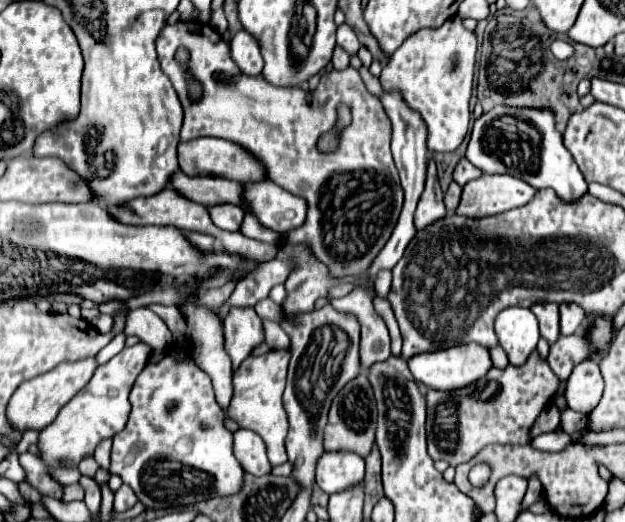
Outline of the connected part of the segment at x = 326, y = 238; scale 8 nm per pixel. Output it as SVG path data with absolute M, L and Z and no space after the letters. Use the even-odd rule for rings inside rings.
M178 21L176 25L166 25L156 39L156 51L158 51L158 61L162 65L162 71L172 81L184 109L180 141L192 141L198 137L218 137L218 139L232 141L244 147L246 151L250 151L250 155L254 155L260 161L260 165L266 167L264 173L268 181L276 183L278 187L286 189L292 195L306 199L308 203L308 215L304 225L282 233L282 243L310 247L312 255L328 267L328 275L332 275L332 279L356 277L368 271L368 267L372 265L372 259L376 259L376 255L382 251L384 243L388 241L388 235L392 235L394 231L396 219L400 215L404 191L392 179L394 165L388 153L388 143L392 135L390 119L382 103L368 93L358 71L348 67L344 71L332 71L328 75L322 75L318 89L312 93L312 105L308 105L306 93L298 87L274 87L266 83L262 75L258 77L242 75L230 57L230 45L222 41L218 31L208 23ZM180 47L184 47L190 53L186 67L182 67L176 59L176 51ZM188 77L192 77L202 85L200 99L190 97ZM342 101L350 103L352 107L352 125L342 131L338 151L324 155L316 149L316 143L320 135L324 135L334 127L336 105Z

